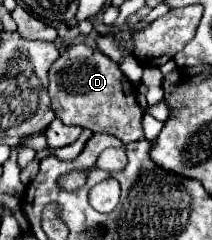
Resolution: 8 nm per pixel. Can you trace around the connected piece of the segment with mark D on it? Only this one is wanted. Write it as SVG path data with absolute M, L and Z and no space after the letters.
M72 45L70 49L66 49L48 71L48 93L52 99L52 109L64 125L78 125L94 133L108 133L118 137L122 143L142 139L142 111L136 103L138 93L118 69L118 65L112 63L112 59L108 59L106 55L102 55L98 49L92 49L88 45Z

